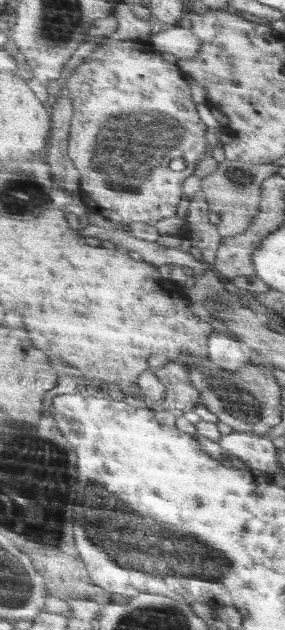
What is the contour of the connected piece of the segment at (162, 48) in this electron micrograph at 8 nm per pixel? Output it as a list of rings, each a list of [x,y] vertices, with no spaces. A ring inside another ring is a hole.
[[[181,25],[166,31],[161,30],[151,41],[158,52],[172,53],[179,60],[195,58],[203,50],[203,42],[195,31]]]

